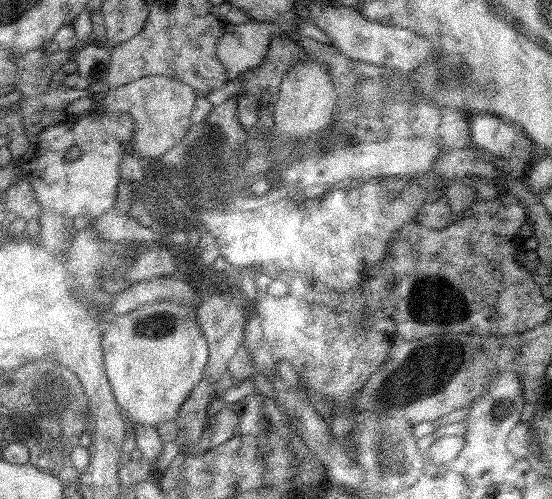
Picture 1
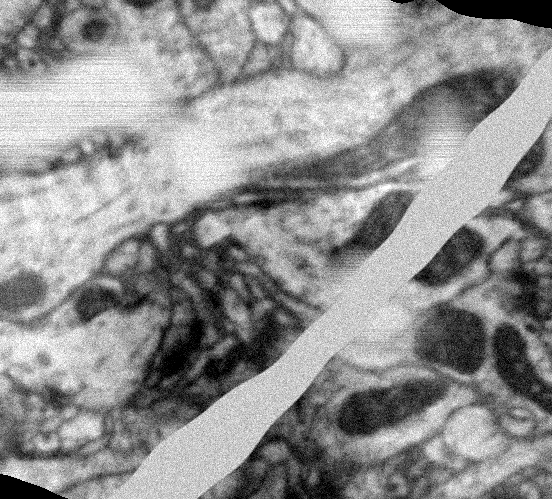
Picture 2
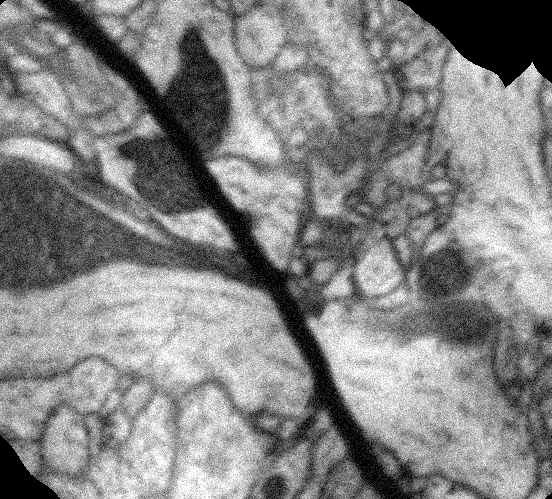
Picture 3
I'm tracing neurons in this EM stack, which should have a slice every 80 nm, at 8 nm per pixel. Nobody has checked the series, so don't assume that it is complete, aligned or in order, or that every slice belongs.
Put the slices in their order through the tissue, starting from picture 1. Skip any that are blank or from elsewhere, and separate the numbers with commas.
1, 2, 3

